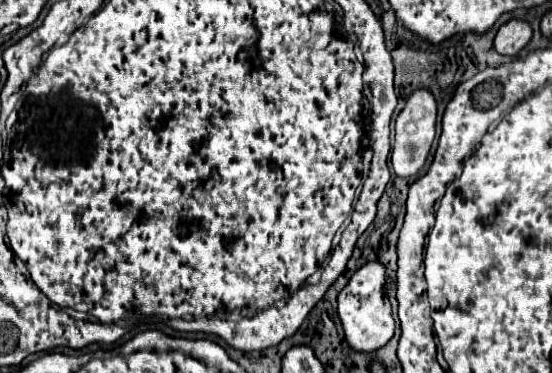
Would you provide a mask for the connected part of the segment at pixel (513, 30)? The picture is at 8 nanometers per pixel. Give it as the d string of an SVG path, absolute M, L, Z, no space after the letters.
M510 20L508 24L504 24L498 30L498 34L494 38L494 48L502 56L518 56L520 50L524 50L528 46L530 38L532 38L530 24L526 24L522 20Z

